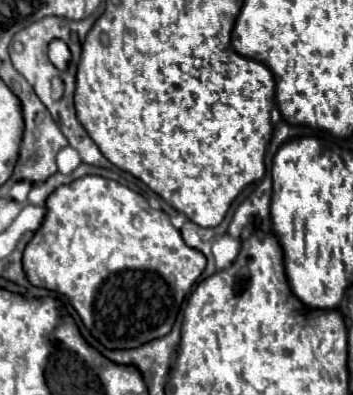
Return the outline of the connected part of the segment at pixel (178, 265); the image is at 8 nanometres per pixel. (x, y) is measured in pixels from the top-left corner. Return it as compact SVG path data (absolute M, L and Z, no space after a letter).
M85 175L81 179L75 179L69 185L57 187L47 197L45 207L47 207L45 223L33 235L31 243L27 243L27 247L23 251L23 271L25 271L27 279L29 279L29 283L35 285L35 287L43 287L43 289L49 289L49 291L55 291L55 293L63 295L71 303L71 307L77 311L77 315L81 317L85 329L105 349L135 349L135 347L141 347L141 345L149 343L149 341L153 341L153 339L165 337L173 329L175 317L177 317L177 313L181 309L181 303L183 303L185 295L191 291L191 287L195 285L195 281L205 271L205 257L203 257L203 253L197 253L195 249L189 249L185 245L185 241L181 239L181 233L171 225L169 217L165 213L161 213L161 211L153 211L143 195L139 195L139 193L131 191L129 187L125 187L125 185L117 183L117 181L111 181L111 179L103 179L103 177L97 177L97 175Z

